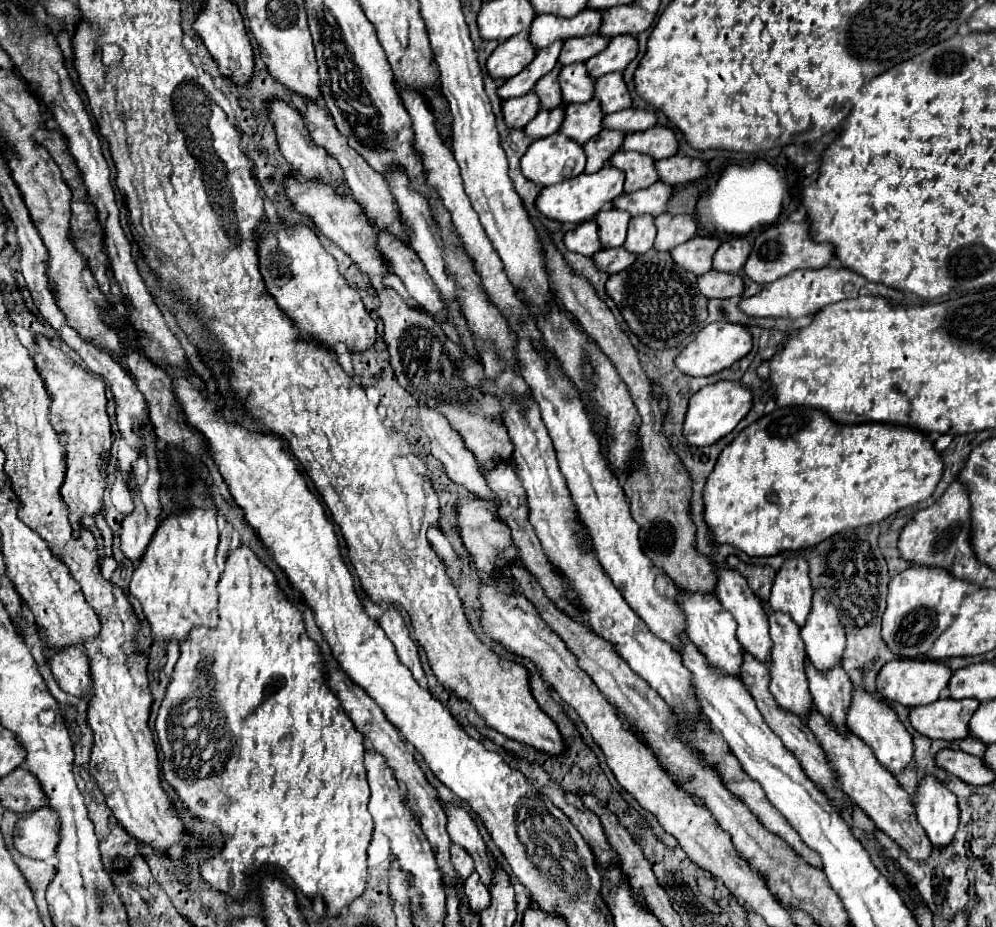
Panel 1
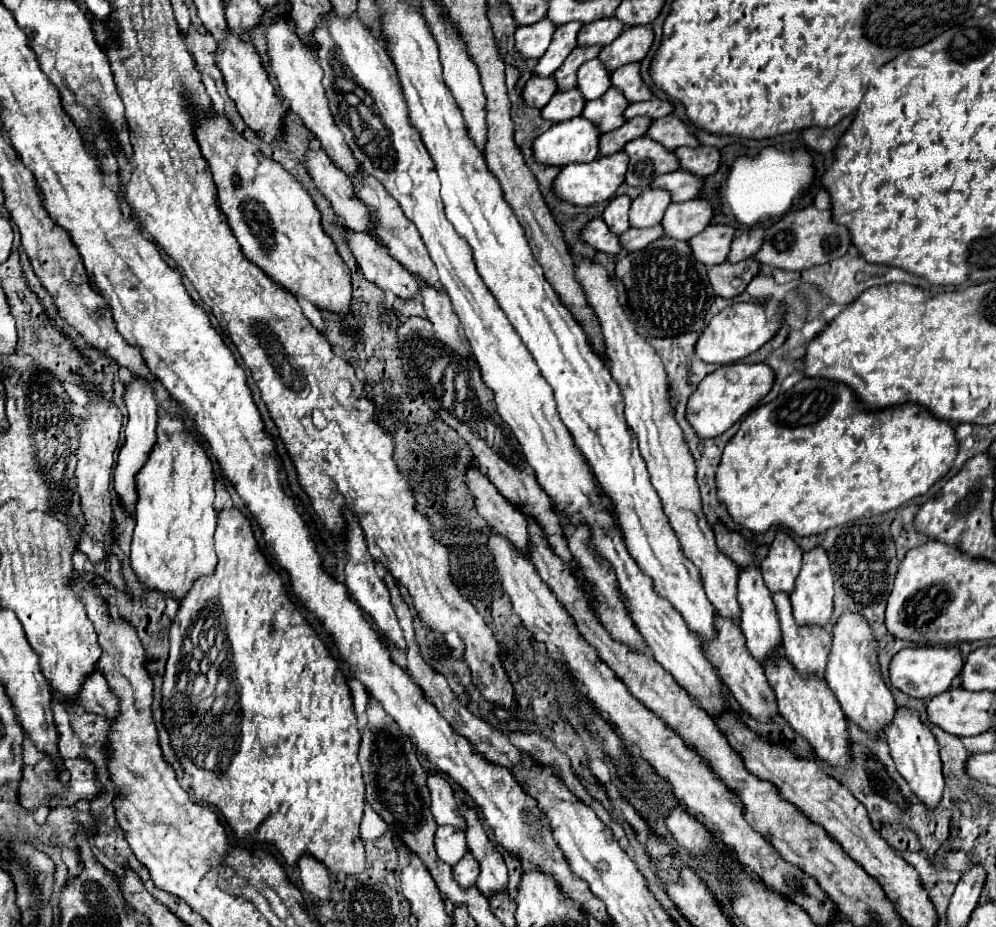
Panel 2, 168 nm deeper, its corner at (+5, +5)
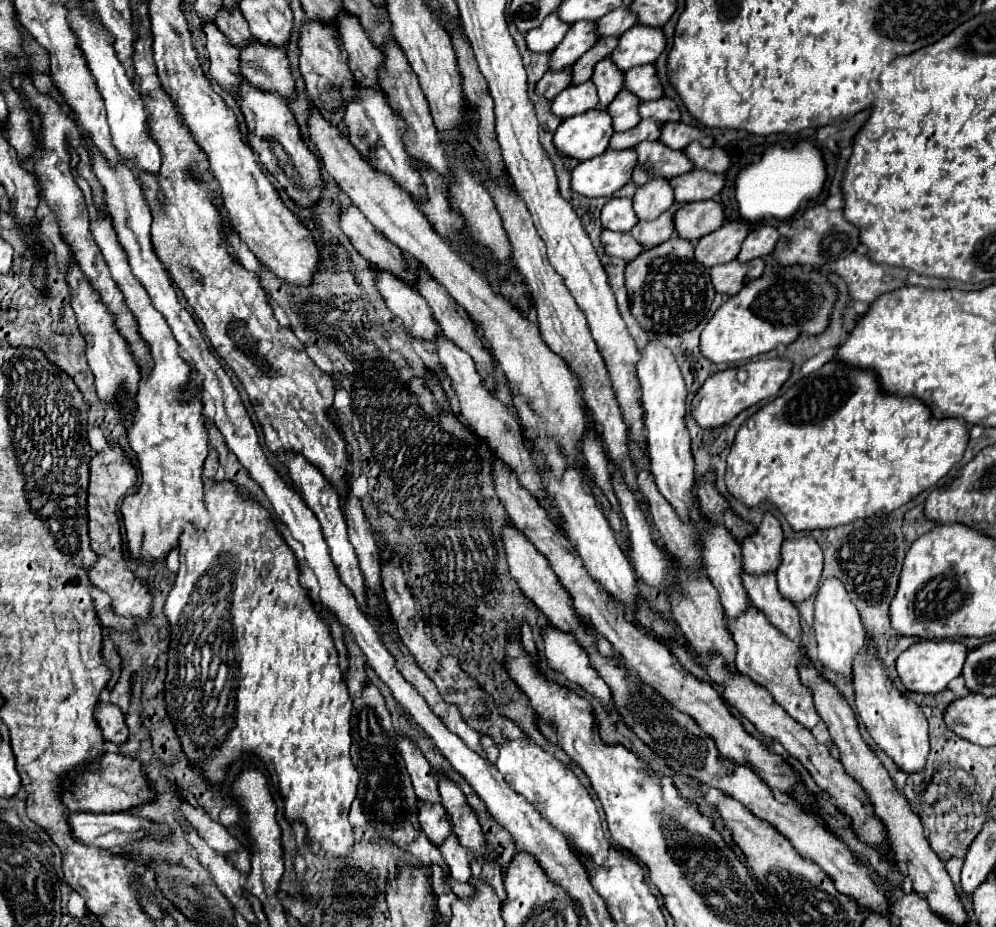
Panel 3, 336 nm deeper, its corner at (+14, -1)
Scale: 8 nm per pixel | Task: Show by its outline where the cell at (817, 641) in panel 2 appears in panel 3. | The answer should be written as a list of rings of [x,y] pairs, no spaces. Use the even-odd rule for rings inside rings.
[[[743,573],[743,585],[749,593],[751,603],[763,611],[763,615],[769,619],[773,627],[777,627],[785,637],[799,639],[803,637],[801,617],[797,607],[783,599],[777,591],[777,579],[775,575],[749,575]]]

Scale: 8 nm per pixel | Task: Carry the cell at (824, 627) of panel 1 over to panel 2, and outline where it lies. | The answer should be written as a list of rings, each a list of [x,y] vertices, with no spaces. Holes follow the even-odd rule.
[[[822,545],[802,557],[802,569],[790,593],[792,611],[798,623],[822,625],[832,617],[832,567]]]

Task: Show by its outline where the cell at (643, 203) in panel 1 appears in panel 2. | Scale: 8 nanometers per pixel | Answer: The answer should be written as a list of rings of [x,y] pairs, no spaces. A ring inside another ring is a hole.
[[[678,169],[674,173],[666,173],[664,177],[654,179],[652,187],[658,189],[666,189],[672,193],[672,201],[674,203],[682,203],[682,201],[690,201],[696,199],[704,187],[704,177],[698,177],[686,169]]]

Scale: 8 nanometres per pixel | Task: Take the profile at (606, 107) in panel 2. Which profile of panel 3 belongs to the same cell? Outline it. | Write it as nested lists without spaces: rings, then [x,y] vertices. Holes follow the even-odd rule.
[[[623,89],[615,99],[613,103],[609,103],[605,107],[605,111],[611,115],[613,119],[613,129],[615,131],[627,131],[631,127],[635,127],[639,123],[639,115],[637,115],[637,105],[641,101],[629,93],[627,89]]]

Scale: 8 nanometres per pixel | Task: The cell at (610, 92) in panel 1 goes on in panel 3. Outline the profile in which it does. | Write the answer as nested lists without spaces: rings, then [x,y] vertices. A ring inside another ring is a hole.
[[[641,65],[623,71],[623,87],[627,91],[633,91],[633,95],[637,95],[641,101],[655,101],[663,95],[663,87],[655,77],[653,65]]]

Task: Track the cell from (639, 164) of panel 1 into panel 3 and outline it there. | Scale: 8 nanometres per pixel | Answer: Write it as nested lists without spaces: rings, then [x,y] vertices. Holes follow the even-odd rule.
[[[641,141],[635,147],[637,153],[637,165],[633,169],[631,181],[641,187],[649,179],[671,179],[683,173],[689,173],[693,169],[693,163],[685,159],[681,151],[673,151],[659,141]]]

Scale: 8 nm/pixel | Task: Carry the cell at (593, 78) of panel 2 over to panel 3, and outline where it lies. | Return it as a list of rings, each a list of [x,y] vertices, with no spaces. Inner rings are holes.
[[[603,59],[595,65],[591,81],[597,87],[599,107],[607,107],[615,99],[615,95],[623,89],[621,71],[617,71],[617,67],[609,59]]]

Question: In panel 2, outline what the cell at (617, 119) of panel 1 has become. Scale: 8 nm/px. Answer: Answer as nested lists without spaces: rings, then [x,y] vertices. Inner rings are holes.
[[[650,99],[650,101],[642,101],[642,103],[632,103],[628,109],[626,109],[626,119],[632,119],[636,115],[646,115],[646,117],[652,117],[652,119],[658,119],[658,117],[664,117],[664,115],[670,115],[674,111],[674,105],[672,101],[662,101],[662,99]]]

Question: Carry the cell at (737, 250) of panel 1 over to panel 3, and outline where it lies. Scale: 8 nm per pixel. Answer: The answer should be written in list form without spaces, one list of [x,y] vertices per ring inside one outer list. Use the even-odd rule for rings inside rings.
[[[757,227],[753,229],[747,237],[745,237],[745,243],[741,245],[741,251],[737,255],[737,261],[739,263],[747,263],[755,257],[763,257],[763,255],[769,255],[769,251],[773,251],[775,243],[777,243],[777,231],[773,227]]]

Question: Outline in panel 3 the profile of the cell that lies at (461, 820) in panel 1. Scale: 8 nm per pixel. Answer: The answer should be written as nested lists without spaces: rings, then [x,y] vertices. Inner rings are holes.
[[[401,739],[399,743],[399,751],[405,759],[405,767],[411,775],[413,787],[417,797],[423,803],[441,803],[441,795],[439,795],[439,785],[437,779],[427,763],[427,759],[421,755],[421,751],[409,741],[409,739]]]

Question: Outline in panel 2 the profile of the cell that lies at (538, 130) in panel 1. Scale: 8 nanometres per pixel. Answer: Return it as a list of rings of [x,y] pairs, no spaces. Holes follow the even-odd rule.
[[[578,89],[560,91],[542,109],[542,117],[550,119],[554,123],[560,123],[560,121],[578,117],[582,113],[582,109],[584,109],[584,103],[586,103],[586,99],[584,99],[584,95]]]

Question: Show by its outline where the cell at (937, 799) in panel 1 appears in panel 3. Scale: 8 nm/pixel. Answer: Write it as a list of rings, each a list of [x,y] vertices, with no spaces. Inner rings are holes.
[[[867,637],[867,651],[859,655],[853,663],[853,689],[855,689],[855,703],[861,721],[865,723],[867,731],[871,733],[873,741],[879,749],[883,749],[893,763],[903,773],[919,773],[925,769],[929,757],[929,733],[927,733],[927,719],[921,713],[919,705],[905,699],[889,681],[885,667],[877,659],[875,645]]]

